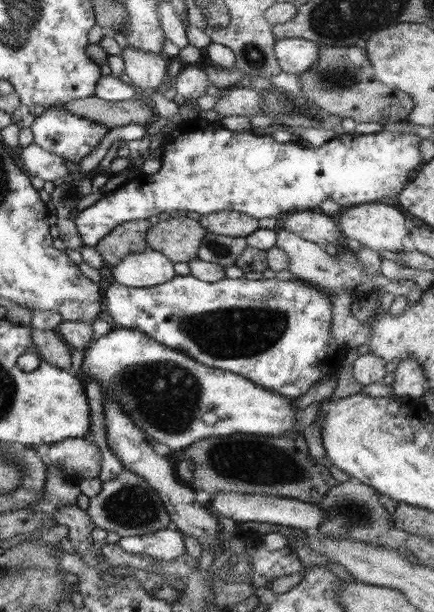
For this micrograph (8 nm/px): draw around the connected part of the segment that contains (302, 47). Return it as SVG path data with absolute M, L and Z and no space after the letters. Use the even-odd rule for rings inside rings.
M280 38L275 40L274 55L281 69L288 74L300 74L312 68L320 57L318 42L302 38Z

